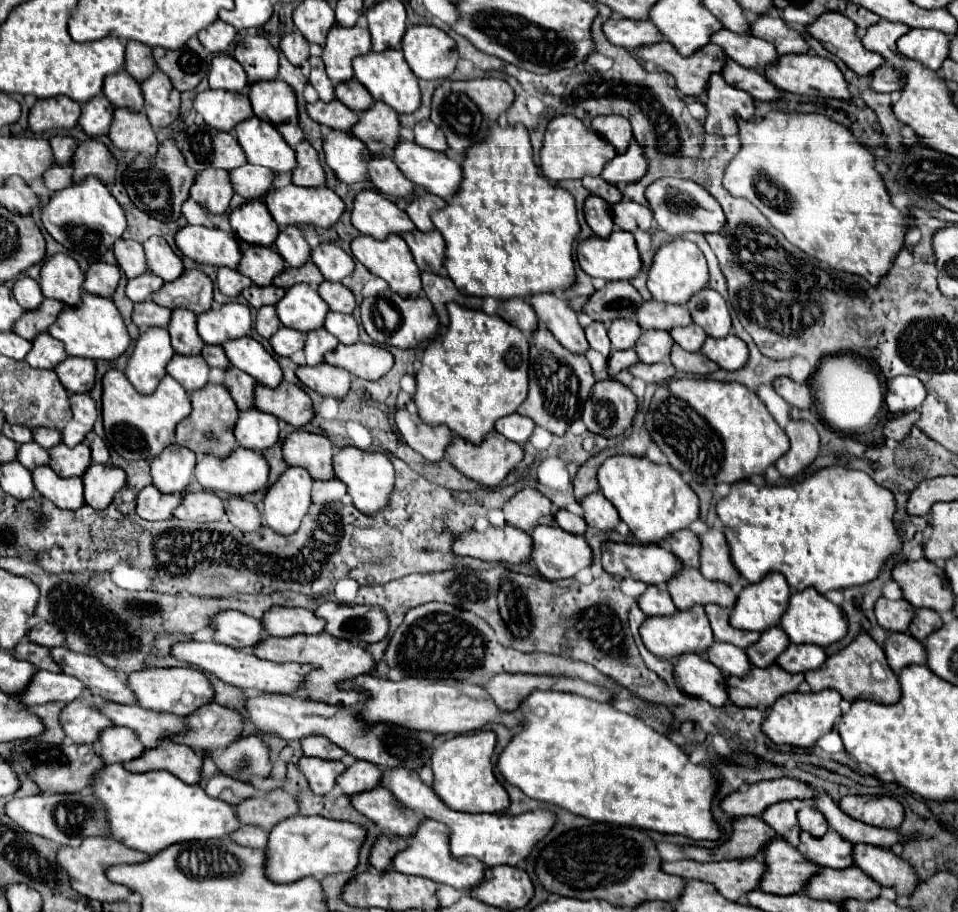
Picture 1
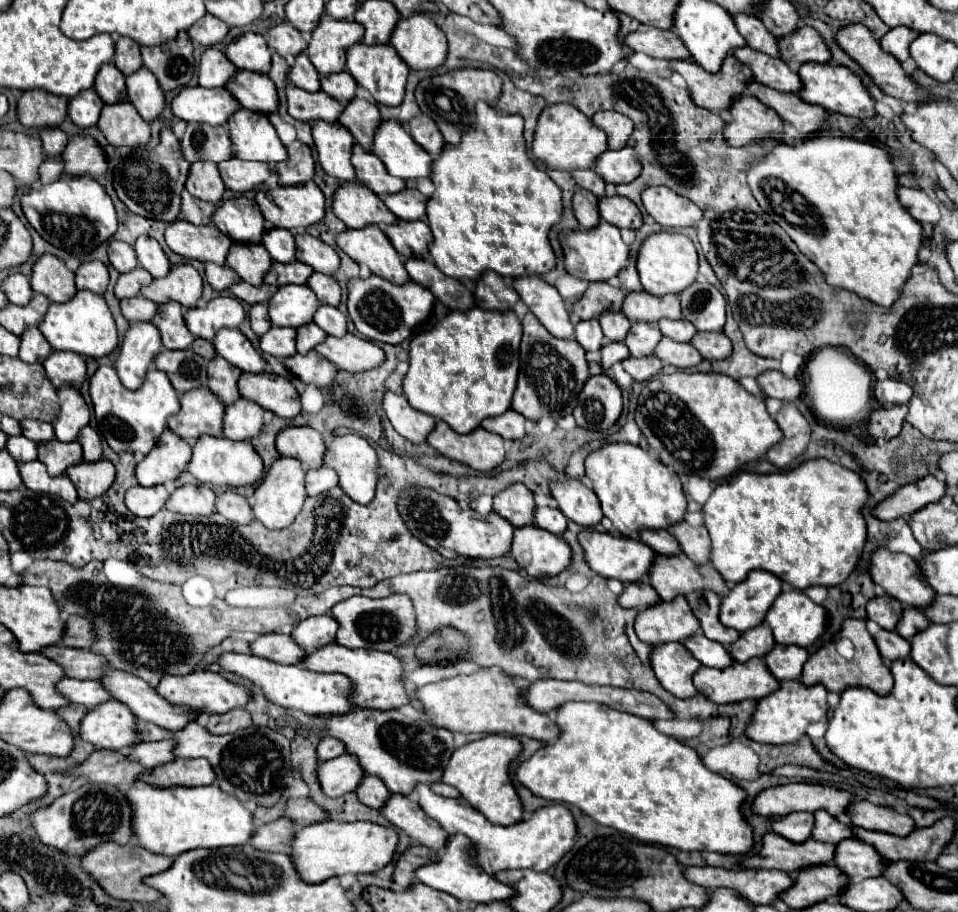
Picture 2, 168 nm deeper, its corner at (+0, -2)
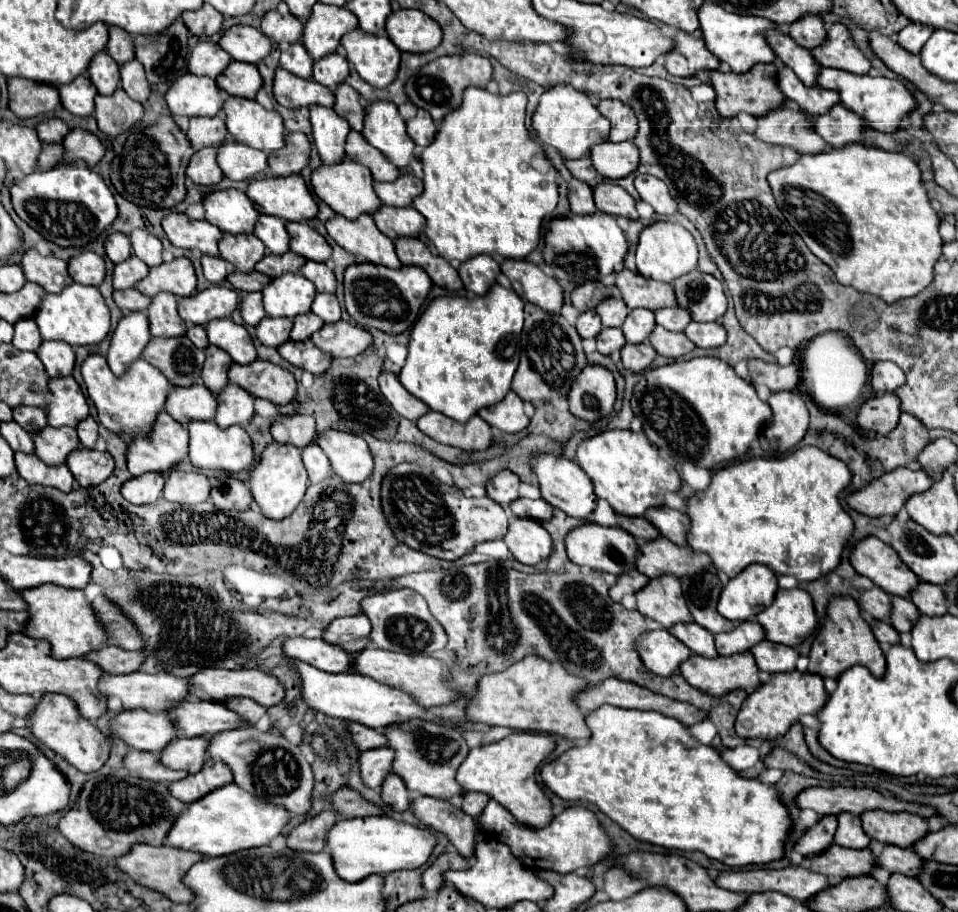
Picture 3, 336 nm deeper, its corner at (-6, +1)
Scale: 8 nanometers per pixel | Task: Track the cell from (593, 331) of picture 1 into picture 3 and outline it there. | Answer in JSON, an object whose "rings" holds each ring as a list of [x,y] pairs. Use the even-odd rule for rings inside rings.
{"rings":[[[582,312],[576,322],[576,330],[582,338],[596,338],[602,330],[600,316],[596,312]]]}

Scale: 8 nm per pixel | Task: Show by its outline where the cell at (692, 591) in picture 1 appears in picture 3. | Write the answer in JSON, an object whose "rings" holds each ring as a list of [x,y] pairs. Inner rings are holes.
{"rings":[[[656,538],[640,546],[636,568],[648,578],[660,578],[664,574],[672,576],[694,576],[712,564],[710,556],[694,552],[688,546],[676,546],[668,538]]]}

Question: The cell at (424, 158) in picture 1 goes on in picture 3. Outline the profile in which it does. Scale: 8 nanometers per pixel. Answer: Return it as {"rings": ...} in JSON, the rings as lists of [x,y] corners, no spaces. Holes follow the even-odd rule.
{"rings":[[[378,102],[366,108],[362,136],[398,168],[406,168],[416,160],[416,144],[410,140],[398,108],[390,102]]]}

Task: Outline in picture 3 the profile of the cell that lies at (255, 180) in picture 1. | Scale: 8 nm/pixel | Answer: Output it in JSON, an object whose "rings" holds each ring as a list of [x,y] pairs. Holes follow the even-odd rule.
{"rings":[[[224,142],[218,148],[218,164],[224,176],[234,182],[252,180],[268,168],[268,154],[246,144]]]}

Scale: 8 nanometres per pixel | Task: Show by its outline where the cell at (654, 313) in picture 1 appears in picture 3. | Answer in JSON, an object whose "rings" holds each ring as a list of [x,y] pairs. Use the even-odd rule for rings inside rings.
{"rings":[[[626,268],[616,272],[616,286],[628,308],[648,308],[652,312],[676,306],[676,294],[670,284],[648,280]]]}

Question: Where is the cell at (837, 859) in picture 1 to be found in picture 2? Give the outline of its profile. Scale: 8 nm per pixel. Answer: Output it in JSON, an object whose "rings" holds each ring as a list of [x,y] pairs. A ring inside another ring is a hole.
{"rings":[[[844,839],[836,845],[834,865],[840,867],[852,881],[860,881],[866,877],[878,877],[884,873],[884,867],[890,861],[882,859],[882,855],[870,847],[868,843],[862,843],[860,839]]]}

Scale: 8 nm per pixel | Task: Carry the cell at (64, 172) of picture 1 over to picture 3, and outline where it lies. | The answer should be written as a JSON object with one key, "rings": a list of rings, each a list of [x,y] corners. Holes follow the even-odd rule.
{"rings":[[[44,144],[42,154],[38,158],[38,166],[42,170],[50,170],[50,168],[54,168],[54,164],[62,162],[62,156],[64,156],[62,144]]]}

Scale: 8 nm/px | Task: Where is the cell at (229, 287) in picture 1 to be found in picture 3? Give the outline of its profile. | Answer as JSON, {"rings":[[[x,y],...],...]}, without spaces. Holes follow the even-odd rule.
{"rings":[[[202,256],[202,268],[204,268],[206,280],[210,280],[212,284],[224,282],[226,276],[236,270],[230,262],[226,262],[222,258],[212,258],[212,256]]]}

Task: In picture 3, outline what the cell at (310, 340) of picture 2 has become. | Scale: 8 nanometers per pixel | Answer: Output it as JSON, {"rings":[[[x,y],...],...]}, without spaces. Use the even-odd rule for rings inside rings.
{"rings":[[[312,312],[302,314],[302,316],[298,316],[298,318],[294,320],[294,328],[292,328],[292,332],[290,332],[290,340],[294,340],[294,342],[304,342],[304,340],[308,340],[314,332],[318,332],[322,326],[324,326],[324,322],[322,322],[322,318],[318,318],[316,314],[312,314]]]}

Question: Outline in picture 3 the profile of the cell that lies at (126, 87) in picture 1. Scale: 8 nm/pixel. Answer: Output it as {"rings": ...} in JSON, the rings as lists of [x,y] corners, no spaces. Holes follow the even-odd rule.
{"rings":[[[102,52],[102,56],[98,56],[94,64],[90,64],[88,76],[94,82],[98,94],[110,96],[120,84],[120,66],[106,52]]]}

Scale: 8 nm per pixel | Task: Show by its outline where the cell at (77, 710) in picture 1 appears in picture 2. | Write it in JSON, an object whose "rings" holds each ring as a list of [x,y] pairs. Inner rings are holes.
{"rings":[[[108,701],[82,719],[80,737],[90,741],[96,749],[126,749],[136,745],[136,715],[120,701]]]}

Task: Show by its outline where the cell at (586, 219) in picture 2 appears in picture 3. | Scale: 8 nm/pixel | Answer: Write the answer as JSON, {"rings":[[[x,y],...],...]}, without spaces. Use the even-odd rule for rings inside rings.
{"rings":[[[572,180],[568,184],[568,200],[570,200],[570,208],[572,208],[574,214],[586,216],[586,214],[596,212],[596,204],[594,204],[594,198],[592,198],[592,188],[586,182]]]}

